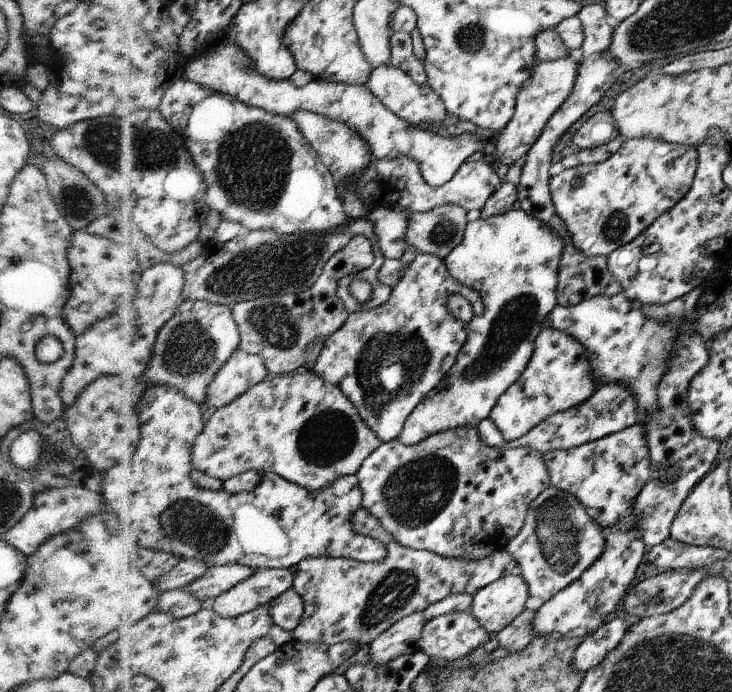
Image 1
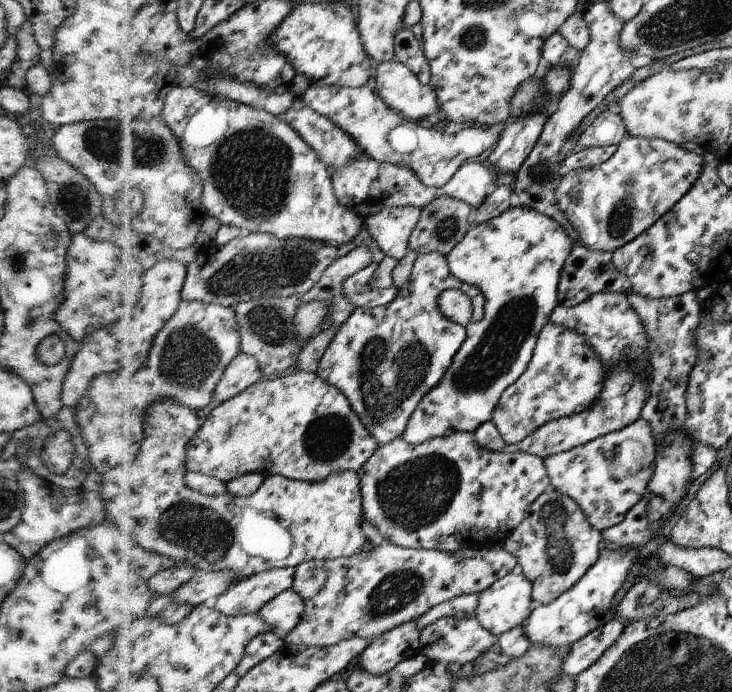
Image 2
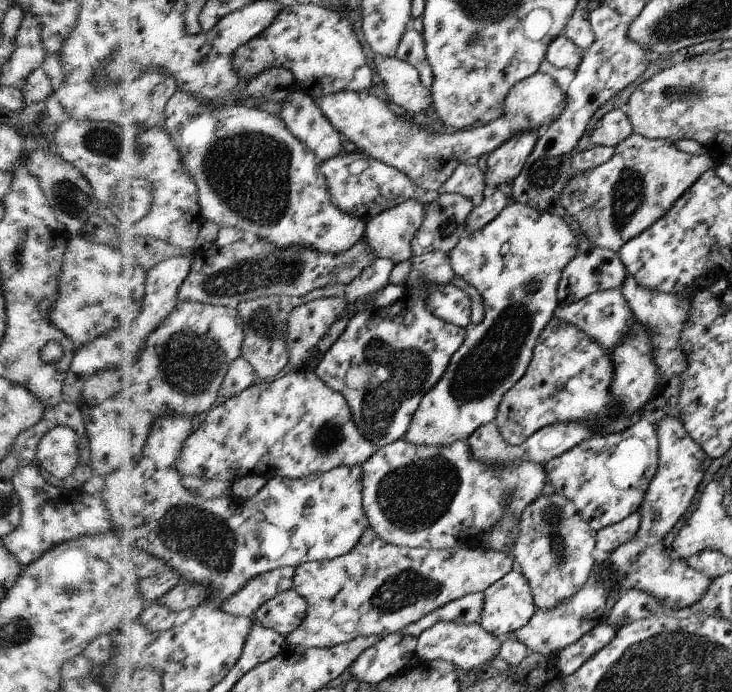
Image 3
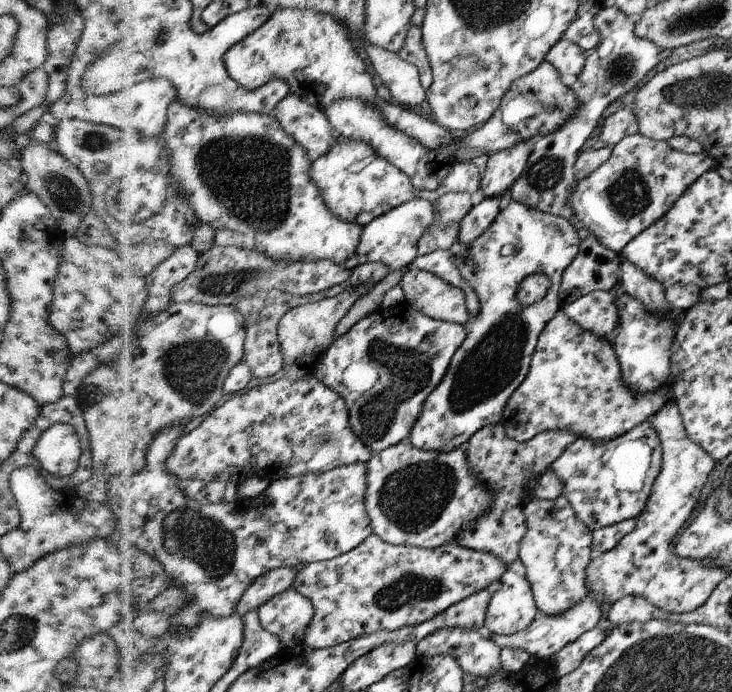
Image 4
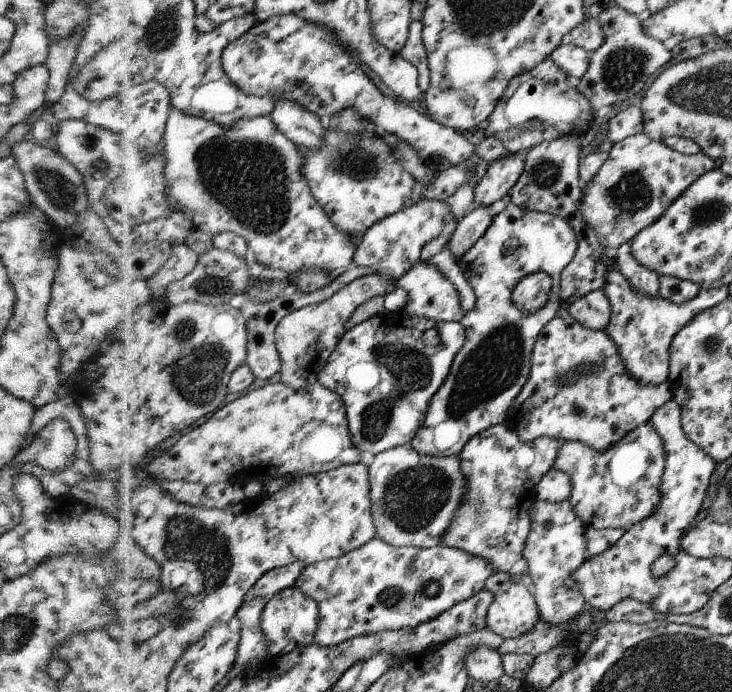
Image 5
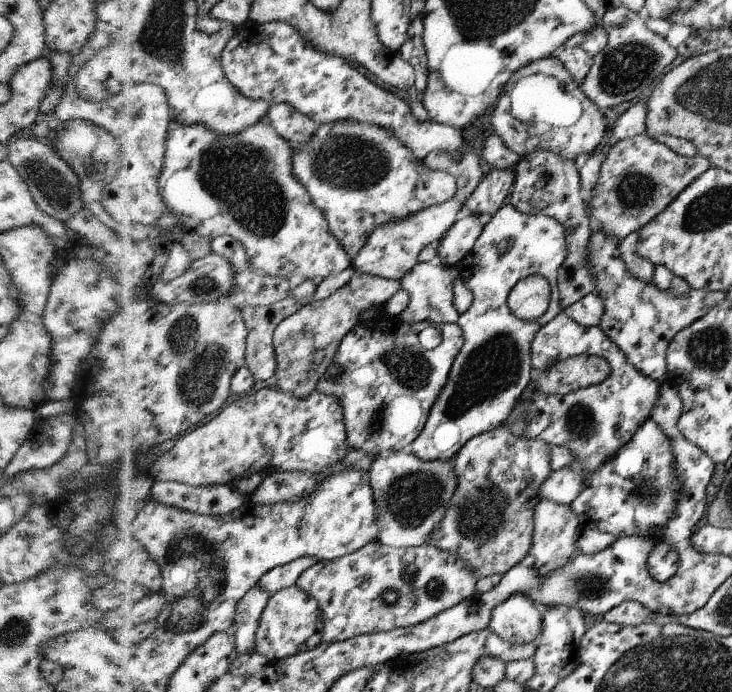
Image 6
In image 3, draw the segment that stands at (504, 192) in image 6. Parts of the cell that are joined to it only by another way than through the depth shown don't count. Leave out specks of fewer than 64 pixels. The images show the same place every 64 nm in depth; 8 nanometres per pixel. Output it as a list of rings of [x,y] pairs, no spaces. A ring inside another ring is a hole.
[[[535,130],[513,135],[492,150],[487,156],[483,173],[485,186],[495,188],[505,182],[509,184],[524,168],[525,161],[535,148],[539,132]]]

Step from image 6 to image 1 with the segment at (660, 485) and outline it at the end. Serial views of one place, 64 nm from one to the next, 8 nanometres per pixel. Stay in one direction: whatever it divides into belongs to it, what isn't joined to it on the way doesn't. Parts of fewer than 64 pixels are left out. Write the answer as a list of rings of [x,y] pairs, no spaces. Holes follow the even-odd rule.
[[[635,423],[572,449],[544,452],[550,484],[557,490],[575,496],[594,522],[606,531],[627,516],[638,491],[650,479],[652,472],[646,434],[644,426]]]

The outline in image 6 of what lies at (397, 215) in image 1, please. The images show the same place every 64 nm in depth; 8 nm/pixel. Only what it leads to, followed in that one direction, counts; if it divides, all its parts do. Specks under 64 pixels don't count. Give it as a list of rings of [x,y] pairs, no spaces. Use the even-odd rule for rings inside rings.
[[[449,199],[438,205],[431,205],[404,221],[377,227],[369,235],[367,244],[361,249],[352,267],[360,273],[375,275],[384,279],[400,279],[415,263],[417,255],[426,244],[435,243],[455,224],[455,214],[461,207],[457,199]]]

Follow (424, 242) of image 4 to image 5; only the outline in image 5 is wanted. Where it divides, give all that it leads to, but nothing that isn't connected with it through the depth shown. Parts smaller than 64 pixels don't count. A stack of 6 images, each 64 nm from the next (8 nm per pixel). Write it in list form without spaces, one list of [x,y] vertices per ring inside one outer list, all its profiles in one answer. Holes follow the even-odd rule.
[[[471,183],[460,184],[459,188],[443,201],[446,205],[450,206],[450,209],[454,214],[454,222],[451,223],[451,226],[449,226],[443,234],[429,242],[426,242],[421,247],[420,255],[418,256],[419,261],[428,261],[444,248],[444,244],[450,236],[450,231],[452,231],[452,226],[457,222],[455,220],[456,216],[457,218],[459,218],[459,216],[463,216],[463,212],[465,212],[467,206],[472,202],[473,187],[474,186]]]

